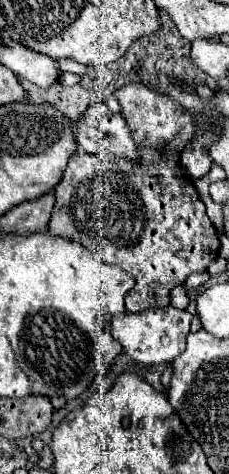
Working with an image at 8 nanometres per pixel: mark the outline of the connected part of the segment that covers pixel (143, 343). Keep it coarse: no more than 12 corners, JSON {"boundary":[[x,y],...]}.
{"boundary":[[118,314],[112,336],[142,364],[186,350],[192,314]]}

